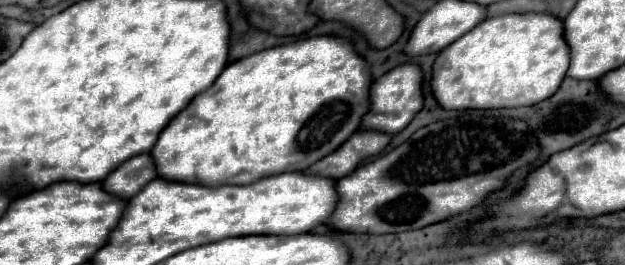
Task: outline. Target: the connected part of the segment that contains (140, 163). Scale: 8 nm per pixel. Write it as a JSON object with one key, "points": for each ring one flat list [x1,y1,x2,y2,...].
{"points":[[142,153,124,161,116,171,112,171,102,181,102,185,106,191,128,199,128,197,134,197,146,183,150,183,156,177,158,177,158,171,152,155]]}

